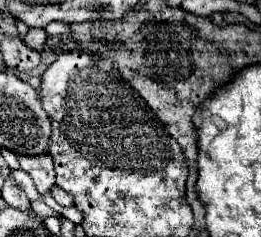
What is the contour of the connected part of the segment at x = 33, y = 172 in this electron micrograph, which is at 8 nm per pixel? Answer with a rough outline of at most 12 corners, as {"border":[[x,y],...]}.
{"border":[[50,154],[38,158],[18,156],[20,168],[28,172],[40,194],[54,184]]}

